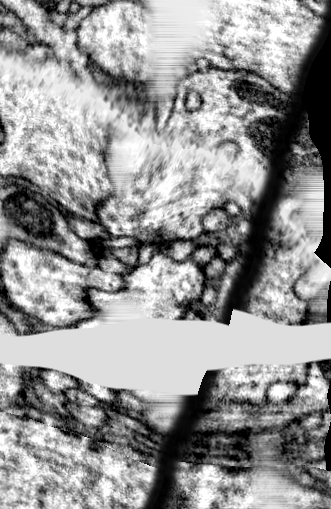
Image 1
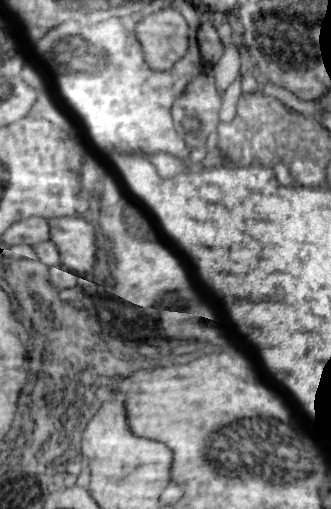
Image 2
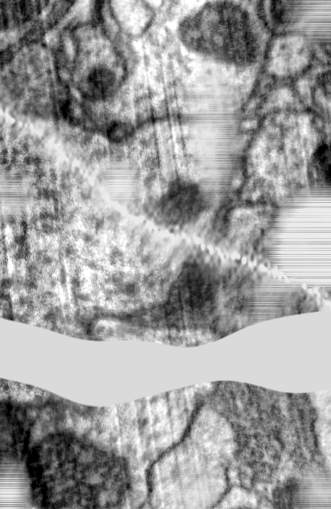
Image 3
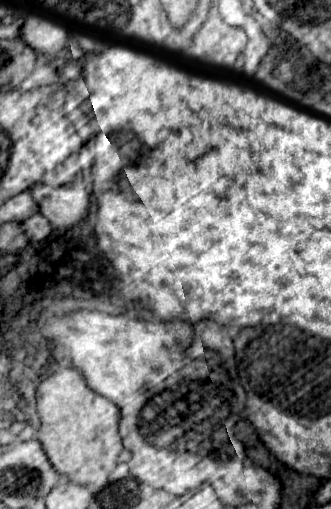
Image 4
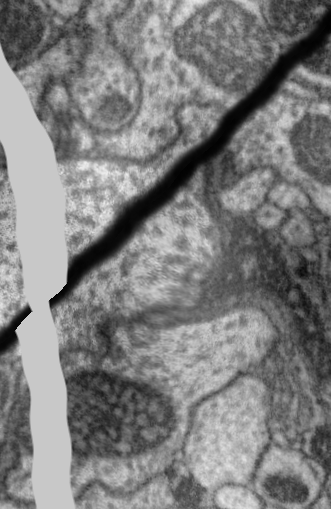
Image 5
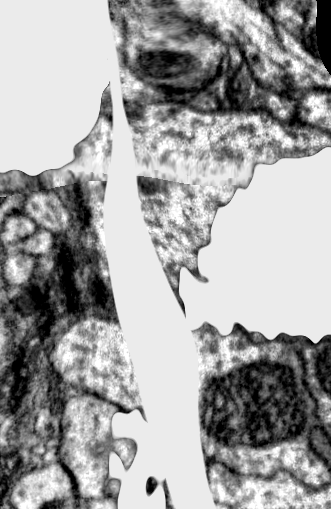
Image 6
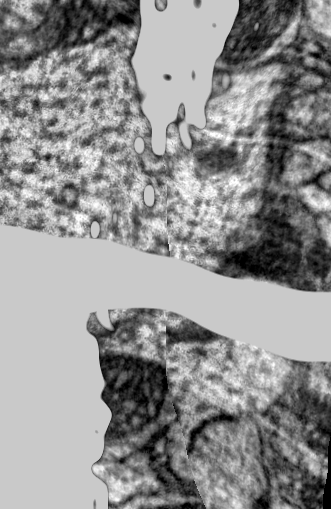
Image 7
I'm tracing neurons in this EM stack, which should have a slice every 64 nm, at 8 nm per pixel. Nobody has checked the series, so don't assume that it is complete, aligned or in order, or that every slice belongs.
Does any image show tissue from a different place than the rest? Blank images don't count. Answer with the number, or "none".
1

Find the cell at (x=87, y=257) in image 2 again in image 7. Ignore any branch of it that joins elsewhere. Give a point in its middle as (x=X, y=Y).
(x=303, y=161)

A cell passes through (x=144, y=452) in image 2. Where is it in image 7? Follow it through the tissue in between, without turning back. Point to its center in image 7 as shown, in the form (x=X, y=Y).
(x=226, y=473)

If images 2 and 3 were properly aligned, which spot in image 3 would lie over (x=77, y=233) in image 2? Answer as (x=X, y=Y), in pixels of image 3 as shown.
(x=233, y=221)

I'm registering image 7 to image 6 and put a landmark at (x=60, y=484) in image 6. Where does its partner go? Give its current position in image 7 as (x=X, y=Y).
(x=259, y=508)

